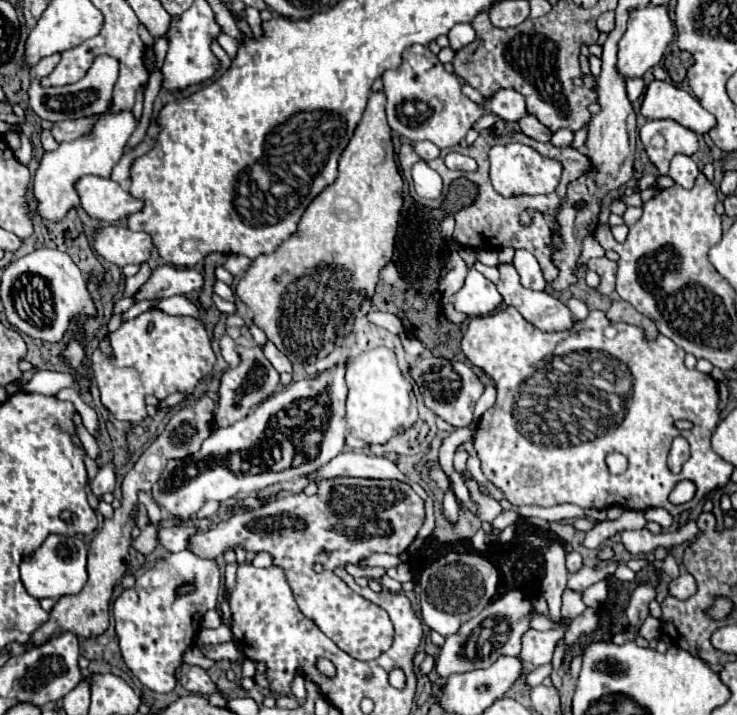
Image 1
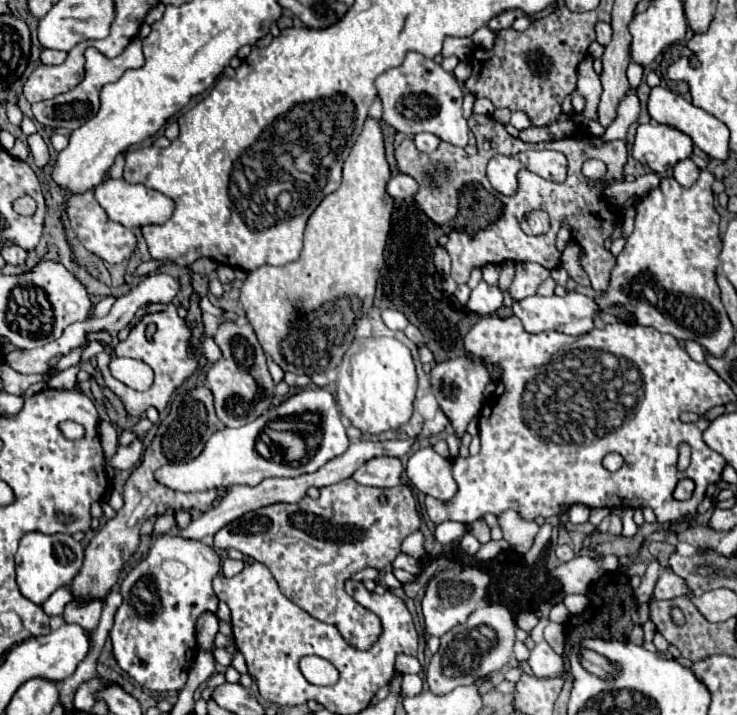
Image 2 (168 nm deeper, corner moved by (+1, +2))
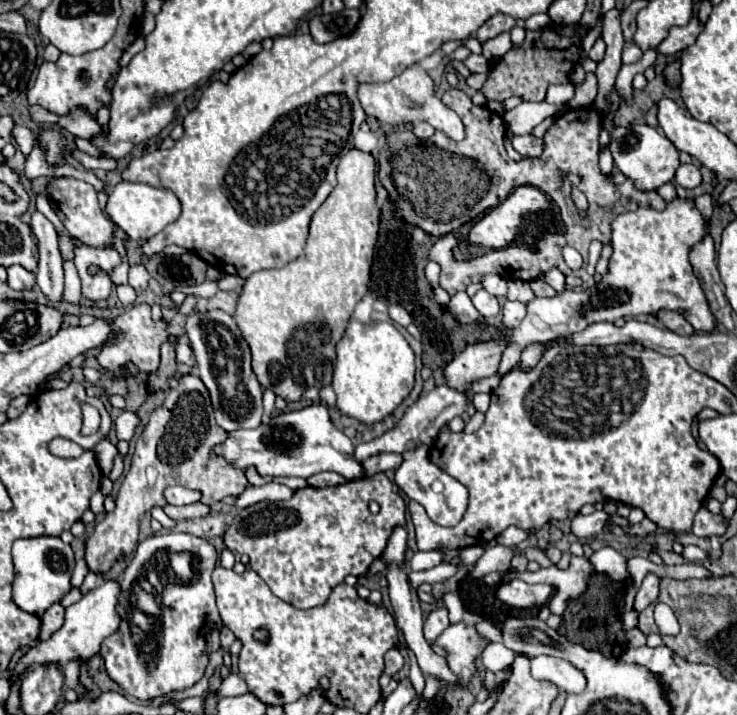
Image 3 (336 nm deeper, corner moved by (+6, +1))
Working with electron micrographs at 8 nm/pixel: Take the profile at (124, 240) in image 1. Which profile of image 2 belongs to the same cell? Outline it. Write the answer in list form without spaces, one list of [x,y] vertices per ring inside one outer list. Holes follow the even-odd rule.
[[[89,189],[85,193],[69,195],[69,199],[65,203],[65,213],[67,213],[69,225],[75,231],[81,245],[85,249],[89,249],[91,253],[95,253],[97,257],[101,257],[103,261],[107,261],[107,263],[123,263],[135,251],[135,245],[137,245],[135,233],[129,231],[127,227],[123,227],[121,223],[115,223],[115,221],[111,221],[107,217],[107,213],[101,209],[101,205],[97,203],[97,199],[93,195],[93,189]]]

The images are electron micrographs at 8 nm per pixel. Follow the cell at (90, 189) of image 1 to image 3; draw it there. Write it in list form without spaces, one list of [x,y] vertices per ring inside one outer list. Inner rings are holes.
[[[120,182],[108,194],[106,214],[112,218],[112,222],[118,228],[122,228],[128,234],[130,240],[146,240],[146,238],[158,234],[170,222],[174,222],[180,216],[180,208],[178,208],[178,198],[170,190],[154,188],[148,184]]]

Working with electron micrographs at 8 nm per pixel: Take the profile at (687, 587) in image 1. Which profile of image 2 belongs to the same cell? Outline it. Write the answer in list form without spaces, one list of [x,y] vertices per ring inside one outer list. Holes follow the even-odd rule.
[[[663,569],[659,575],[659,581],[653,589],[653,595],[649,597],[649,603],[661,601],[661,599],[673,599],[673,597],[685,595],[685,593],[689,593],[689,589],[685,587],[685,581],[681,577],[677,577],[673,571]]]

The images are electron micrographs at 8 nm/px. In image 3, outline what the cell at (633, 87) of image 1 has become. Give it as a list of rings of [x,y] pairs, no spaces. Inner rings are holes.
[[[628,44],[628,46],[624,48],[622,62],[624,62],[624,64],[634,64],[636,60],[640,60],[640,56],[642,56],[642,50],[640,50],[636,44]]]

